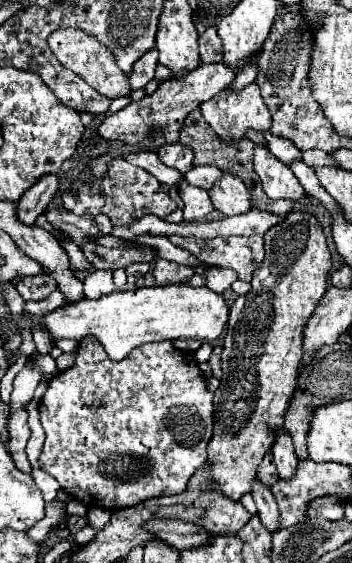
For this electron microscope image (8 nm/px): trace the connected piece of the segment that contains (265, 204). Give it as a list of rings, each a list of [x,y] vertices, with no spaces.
[[[197,108],[197,112],[191,112],[189,118],[185,118],[185,124],[181,128],[181,142],[187,144],[189,148],[193,148],[195,152],[195,166],[217,166],[219,170],[225,170],[237,178],[241,178],[247,186],[247,190],[251,192],[251,200],[253,200],[253,208],[265,210],[265,212],[277,212],[279,216],[287,216],[293,210],[293,200],[269,200],[269,196],[265,196],[263,188],[261,188],[261,180],[253,170],[253,142],[249,138],[239,140],[237,144],[225,144],[225,140],[217,140],[217,134],[213,132],[213,128],[209,128],[209,124],[205,124],[205,118],[201,116],[201,110]]]

